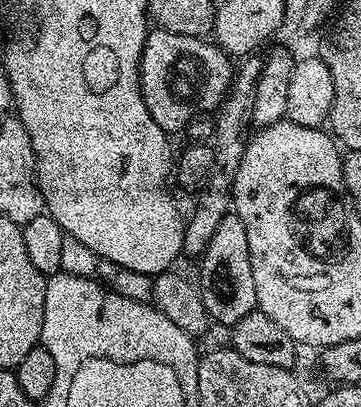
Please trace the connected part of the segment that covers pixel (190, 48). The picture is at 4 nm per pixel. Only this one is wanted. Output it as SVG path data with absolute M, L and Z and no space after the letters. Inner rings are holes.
M153 28L144 44L144 53L140 56L140 90L144 96L150 115L154 115L154 123L162 127L165 133L175 135L183 125L191 123L195 117L203 113L211 114L219 109L228 94L234 76L234 61L219 45L202 37L190 35L174 35L165 29Z

